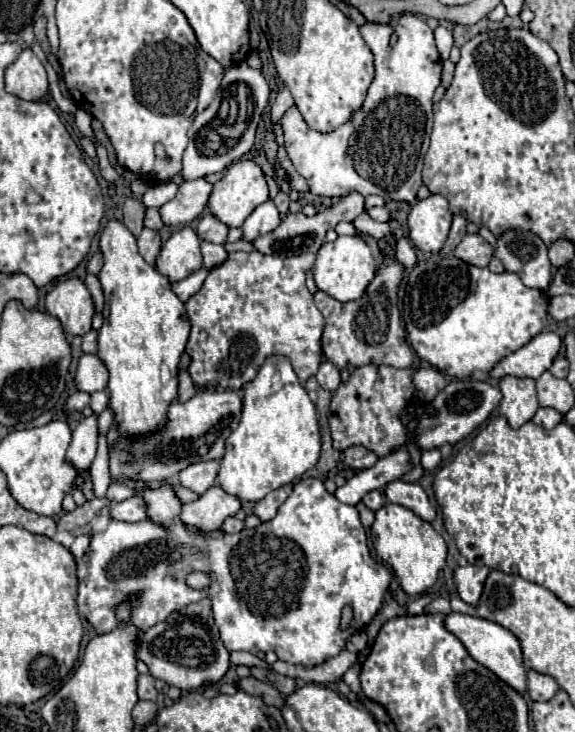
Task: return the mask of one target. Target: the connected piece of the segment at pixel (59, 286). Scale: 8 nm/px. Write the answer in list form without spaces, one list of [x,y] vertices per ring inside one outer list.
[[[72,275],[60,277],[46,295],[46,311],[62,321],[70,335],[84,335],[92,327],[94,303],[86,285]]]

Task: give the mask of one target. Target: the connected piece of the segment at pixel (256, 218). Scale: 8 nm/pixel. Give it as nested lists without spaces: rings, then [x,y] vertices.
[[[268,199],[268,201],[264,201],[262,205],[258,205],[258,207],[248,215],[248,219],[244,221],[244,225],[242,225],[244,239],[246,239],[246,241],[252,241],[254,237],[260,237],[260,235],[266,235],[266,233],[274,231],[278,225],[280,225],[278,209],[276,209],[274,201]]]

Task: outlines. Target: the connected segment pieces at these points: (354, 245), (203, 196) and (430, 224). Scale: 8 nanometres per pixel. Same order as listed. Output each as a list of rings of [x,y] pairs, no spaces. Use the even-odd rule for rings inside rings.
[[[338,235],[336,241],[326,241],[318,249],[316,261],[312,265],[316,287],[330,293],[338,301],[354,301],[354,297],[362,297],[362,289],[366,289],[366,285],[374,279],[374,271],[376,259],[372,255],[372,247],[362,235]]]
[[[204,179],[184,181],[172,201],[160,207],[160,217],[164,225],[184,225],[198,219],[208,203],[212,185]]]
[[[430,195],[418,201],[408,215],[408,235],[420,251],[438,253],[448,237],[452,225],[452,211],[442,195]]]

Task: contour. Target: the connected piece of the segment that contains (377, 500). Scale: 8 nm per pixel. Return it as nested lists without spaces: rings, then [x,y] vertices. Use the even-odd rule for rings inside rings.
[[[370,491],[370,493],[364,495],[362,503],[364,503],[368,509],[378,511],[378,509],[384,505],[384,499],[382,499],[382,493],[380,493],[380,491]]]

